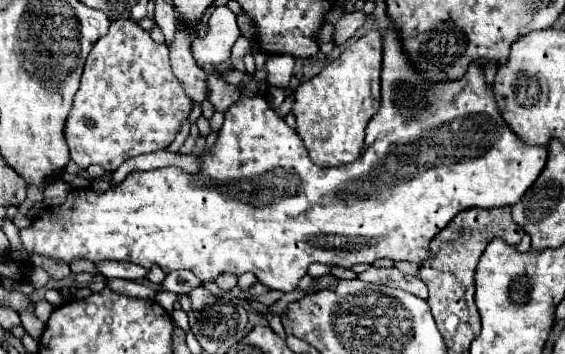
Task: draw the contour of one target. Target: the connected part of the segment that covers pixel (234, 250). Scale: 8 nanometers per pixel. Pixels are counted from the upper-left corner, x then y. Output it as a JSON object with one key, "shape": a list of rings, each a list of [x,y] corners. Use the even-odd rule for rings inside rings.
{"shape":[[[395,28],[385,30],[383,36],[383,70],[381,70],[381,108],[379,112],[369,120],[367,126],[367,138],[365,138],[365,150],[359,156],[359,160],[345,164],[341,168],[319,168],[317,164],[313,164],[307,156],[307,148],[301,140],[301,136],[297,134],[297,130],[289,128],[285,118],[279,116],[275,110],[269,108],[267,100],[263,96],[241,96],[237,100],[237,104],[231,104],[229,110],[225,112],[225,122],[219,130],[217,142],[207,148],[201,150],[197,154],[199,166],[201,170],[195,174],[187,174],[181,168],[157,168],[157,170],[149,170],[149,172],[131,172],[119,186],[109,188],[105,194],[97,194],[91,188],[75,188],[67,194],[65,204],[63,206],[51,206],[43,212],[41,218],[33,220],[31,226],[21,228],[19,230],[19,238],[21,244],[27,252],[27,262],[31,254],[39,254],[43,258],[53,258],[65,264],[71,264],[73,260],[91,260],[91,262],[131,262],[131,264],[139,264],[145,270],[151,270],[151,266],[159,266],[165,274],[179,270],[179,268],[187,268],[191,270],[201,282],[213,282],[219,274],[245,274],[245,272],[253,272],[257,276],[257,280],[271,288],[271,290],[281,290],[285,294],[295,292],[299,280],[307,274],[307,268],[315,262],[321,264],[329,264],[329,266],[343,266],[343,268],[351,268],[355,264],[373,264],[377,258],[391,258],[391,260],[409,260],[409,262],[417,262],[423,264],[429,256],[429,244],[431,240],[451,222],[451,218],[455,214],[459,214],[461,210],[467,208],[495,208],[495,206],[513,206],[517,204],[517,200],[521,200],[521,196],[529,190],[529,186],[537,180],[537,176],[541,174],[545,160],[547,160],[547,148],[545,146],[535,146],[535,144],[527,144],[523,142],[511,128],[509,124],[503,120],[499,108],[497,108],[497,100],[493,94],[493,86],[489,86],[485,82],[485,74],[483,68],[473,62],[469,66],[469,70],[465,72],[463,78],[459,80],[451,80],[451,82],[433,82],[433,80],[425,80],[425,76],[421,76],[421,72],[415,72],[413,64],[409,62],[409,56],[403,50],[401,38],[397,34]]]}

